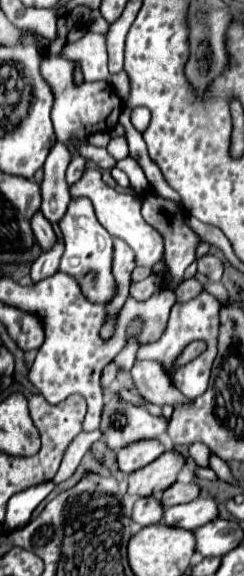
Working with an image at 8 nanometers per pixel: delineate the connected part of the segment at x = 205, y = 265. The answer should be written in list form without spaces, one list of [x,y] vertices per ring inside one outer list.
[[[205,255],[197,259],[197,265],[199,265],[199,273],[203,273],[209,281],[219,281],[223,275],[223,263],[215,255]]]

